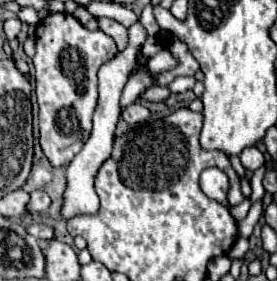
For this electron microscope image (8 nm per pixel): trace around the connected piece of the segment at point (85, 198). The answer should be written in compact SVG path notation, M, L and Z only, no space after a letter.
M136 22L134 26L128 28L130 32L130 42L126 46L124 52L118 52L112 60L108 60L100 70L98 70L98 80L100 80L100 98L98 98L98 108L94 112L94 128L90 132L88 142L84 144L84 148L74 156L74 160L68 164L66 168L66 178L68 178L68 186L66 186L66 194L64 194L64 208L62 208L62 216L68 220L76 214L96 214L98 212L98 194L94 192L94 178L98 168L104 164L104 160L110 156L112 152L112 144L114 144L114 128L116 122L120 118L120 94L122 88L128 82L128 76L136 64L136 54L140 44L144 44L146 40L146 30L140 22Z

